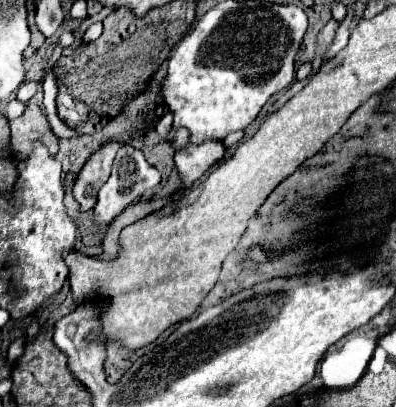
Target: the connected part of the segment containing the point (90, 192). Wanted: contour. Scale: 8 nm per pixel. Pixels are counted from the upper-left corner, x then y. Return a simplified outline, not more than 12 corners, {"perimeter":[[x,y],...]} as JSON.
{"perimeter":[[103,144],[73,184],[83,212],[95,206],[119,144]]}

